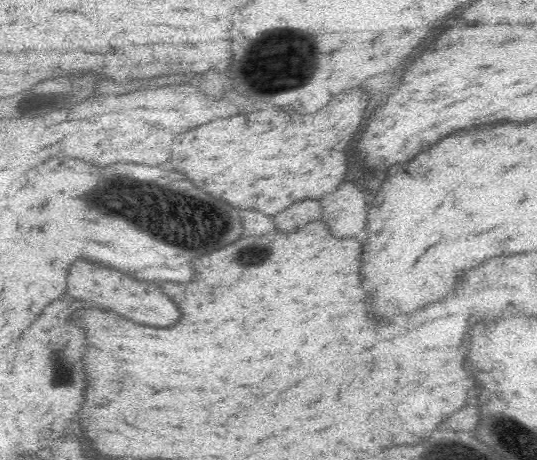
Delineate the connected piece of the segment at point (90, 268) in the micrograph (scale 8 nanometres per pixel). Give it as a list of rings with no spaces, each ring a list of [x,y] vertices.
[[[78,260],[70,268],[68,292],[76,300],[92,300],[92,302],[100,300],[102,308],[112,308],[112,312],[126,316],[134,322],[146,324],[146,326],[174,326],[174,322],[178,322],[178,318],[182,316],[178,306],[162,292],[160,286],[156,286],[152,282],[134,280],[118,270],[102,268],[94,262],[86,262],[86,260]]]

